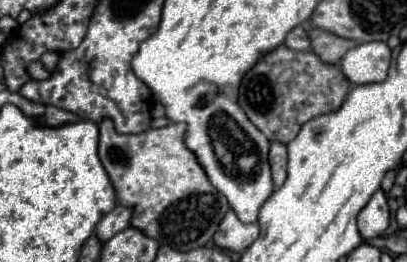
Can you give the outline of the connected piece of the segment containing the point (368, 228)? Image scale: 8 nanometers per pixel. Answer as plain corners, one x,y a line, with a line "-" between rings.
378,189
368,205
358,215
358,231
364,241
382,235
388,228
390,213
388,213
387,195
382,189

